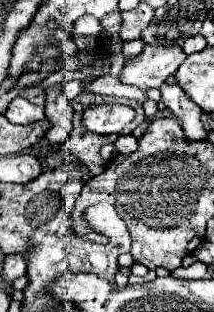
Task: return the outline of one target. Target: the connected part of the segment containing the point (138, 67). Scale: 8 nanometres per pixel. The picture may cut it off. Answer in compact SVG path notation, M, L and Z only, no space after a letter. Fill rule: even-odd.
M145 46L137 58L125 62L119 80L147 92L159 88L167 76L173 76L185 58L187 56L179 46Z

